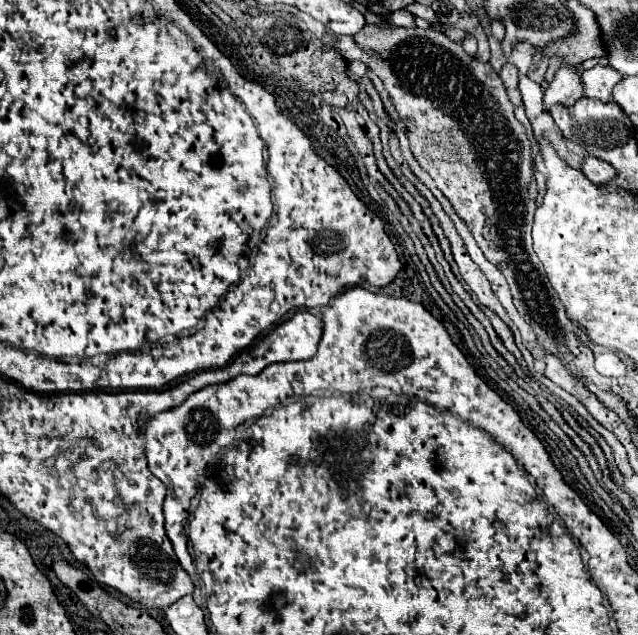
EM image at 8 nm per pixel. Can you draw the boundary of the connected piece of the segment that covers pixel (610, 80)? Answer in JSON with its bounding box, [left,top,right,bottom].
[582,64,622,102]

